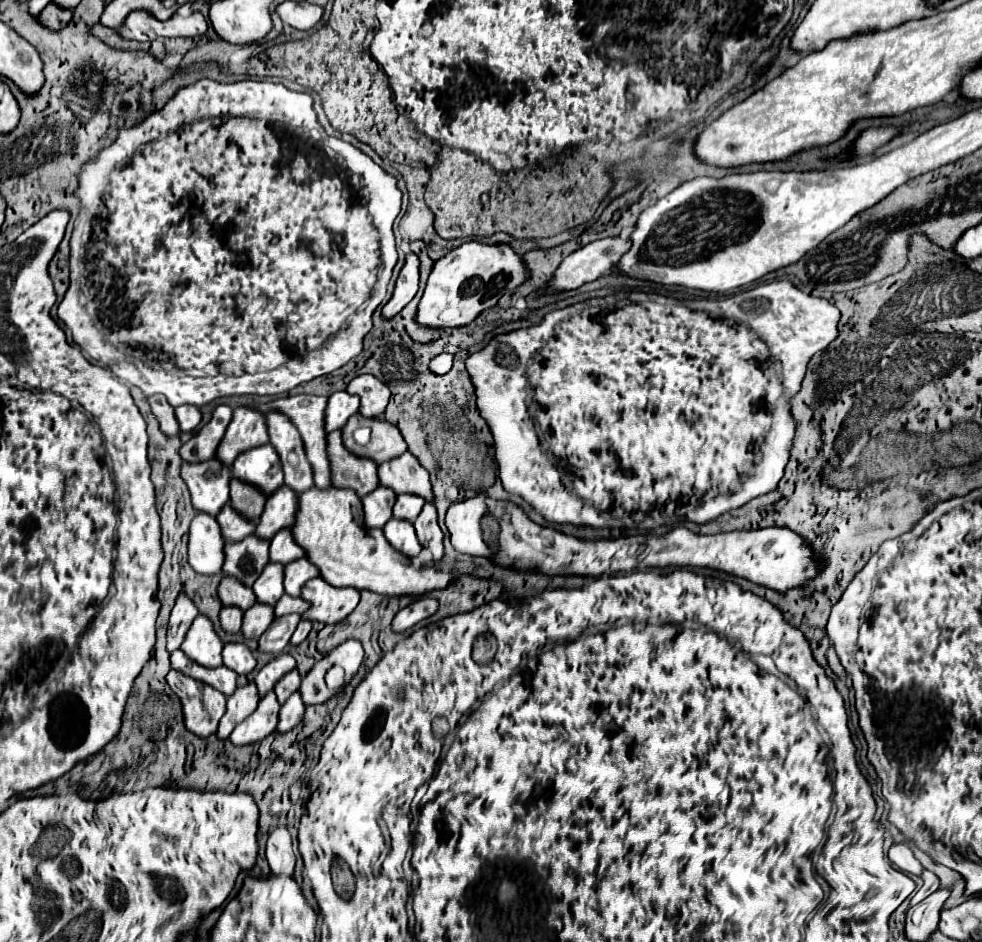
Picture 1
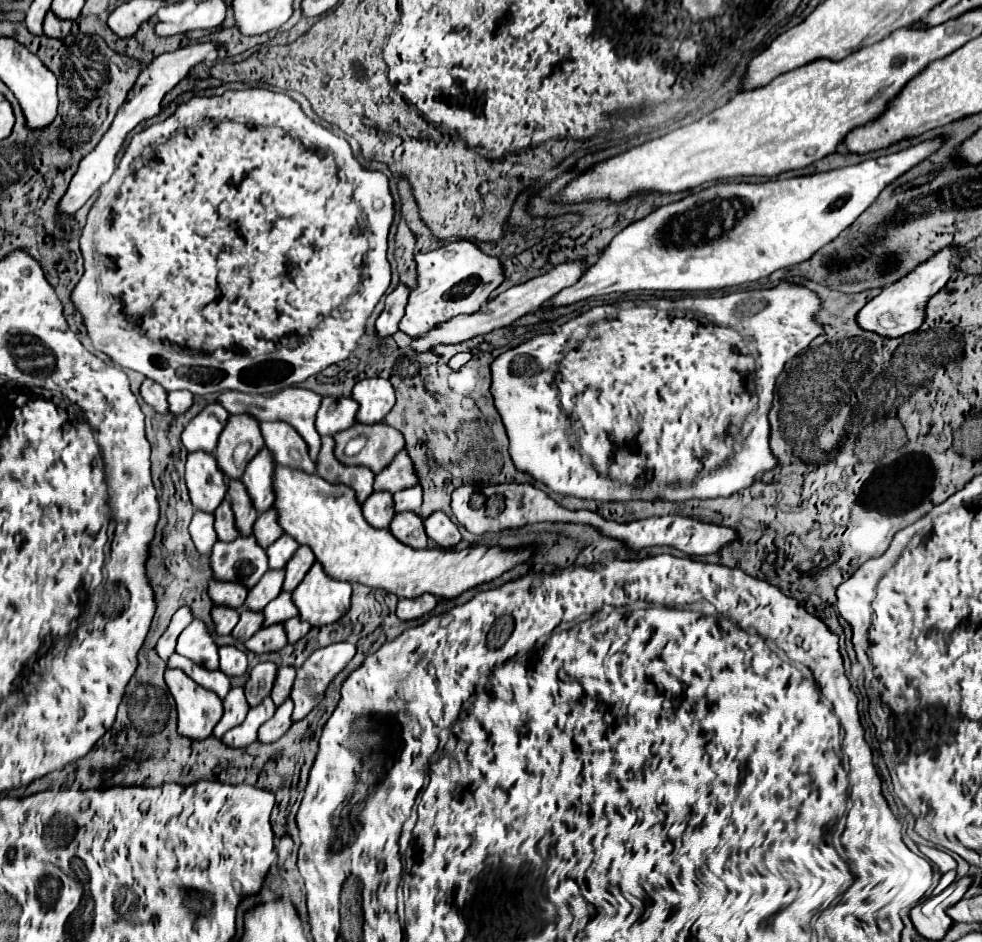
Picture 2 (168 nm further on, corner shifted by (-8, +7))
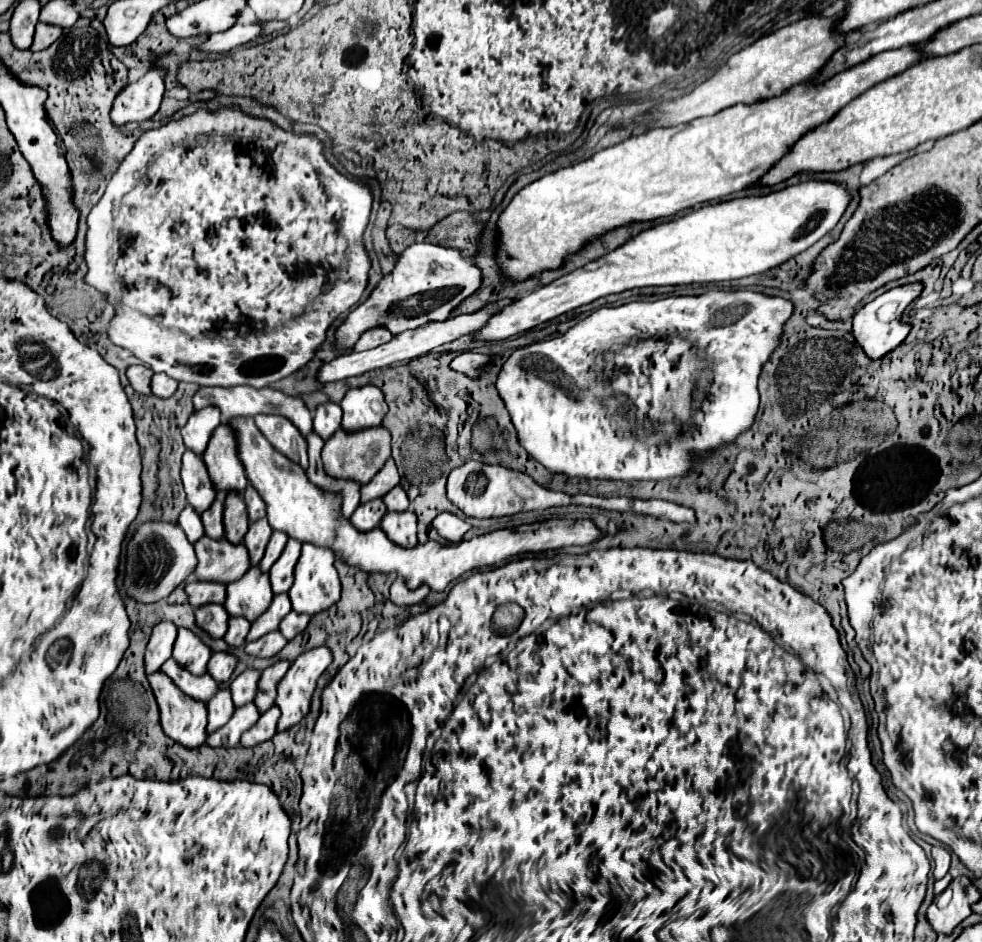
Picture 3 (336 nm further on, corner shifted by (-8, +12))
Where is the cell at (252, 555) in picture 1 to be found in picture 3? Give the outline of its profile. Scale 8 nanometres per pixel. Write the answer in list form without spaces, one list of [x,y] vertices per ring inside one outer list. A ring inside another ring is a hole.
[[[202,537],[202,541],[194,543],[198,565],[196,577],[200,581],[216,581],[216,583],[230,583],[242,579],[250,565],[250,555],[244,543],[230,543],[226,539],[210,539]]]

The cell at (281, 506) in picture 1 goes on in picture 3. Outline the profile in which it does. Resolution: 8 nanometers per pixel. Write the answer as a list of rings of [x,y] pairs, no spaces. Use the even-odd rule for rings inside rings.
[[[260,519],[256,523],[250,525],[246,537],[244,537],[244,545],[248,547],[250,551],[250,559],[252,559],[252,565],[258,565],[262,555],[264,555],[264,549],[268,545],[268,539],[272,535],[272,529],[268,525],[266,519]]]

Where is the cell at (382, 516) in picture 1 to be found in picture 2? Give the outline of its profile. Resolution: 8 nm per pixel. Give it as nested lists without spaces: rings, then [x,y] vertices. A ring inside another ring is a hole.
[[[374,492],[370,498],[362,504],[364,520],[374,528],[388,528],[394,518],[394,504],[392,496],[386,492]]]

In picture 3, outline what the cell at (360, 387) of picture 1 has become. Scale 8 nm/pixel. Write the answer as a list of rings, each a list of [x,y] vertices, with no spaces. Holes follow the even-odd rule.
[[[376,385],[354,387],[346,393],[340,403],[344,411],[342,427],[346,431],[360,431],[368,427],[378,427],[388,413],[388,405],[384,395]]]

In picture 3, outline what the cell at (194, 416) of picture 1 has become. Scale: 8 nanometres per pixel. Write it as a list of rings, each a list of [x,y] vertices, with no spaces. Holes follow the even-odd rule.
[[[156,373],[156,375],[152,377],[152,393],[154,393],[156,397],[162,397],[162,399],[172,397],[172,395],[176,393],[176,389],[178,389],[178,381],[170,379],[168,375]]]

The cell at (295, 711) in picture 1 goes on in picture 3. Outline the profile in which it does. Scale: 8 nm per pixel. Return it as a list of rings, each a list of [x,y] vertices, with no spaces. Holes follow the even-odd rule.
[[[274,705],[272,709],[268,709],[266,713],[262,713],[262,717],[258,719],[258,723],[242,735],[240,745],[244,745],[244,747],[254,747],[254,745],[258,745],[258,743],[264,743],[264,741],[272,739],[274,733],[276,733],[278,717],[280,717],[280,709],[278,709],[276,705]]]

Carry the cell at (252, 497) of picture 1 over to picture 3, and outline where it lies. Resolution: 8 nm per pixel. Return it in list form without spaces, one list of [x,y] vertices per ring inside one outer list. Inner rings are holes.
[[[228,491],[224,499],[224,527],[226,527],[226,539],[232,543],[242,543],[244,535],[248,533],[248,513],[246,503],[242,501],[242,495],[238,491]]]

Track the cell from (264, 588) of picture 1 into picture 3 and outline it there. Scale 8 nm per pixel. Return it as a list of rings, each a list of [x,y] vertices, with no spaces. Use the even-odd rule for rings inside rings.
[[[252,567],[242,579],[228,585],[224,605],[232,617],[246,617],[248,621],[254,621],[272,603],[272,597],[270,575]]]

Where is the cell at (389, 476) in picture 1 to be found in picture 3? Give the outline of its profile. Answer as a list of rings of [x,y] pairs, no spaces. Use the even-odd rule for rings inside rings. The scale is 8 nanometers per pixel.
[[[392,459],[386,461],[386,465],[374,475],[374,479],[366,485],[362,485],[362,503],[372,501],[376,497],[384,497],[390,489],[394,489],[400,483],[398,467]]]

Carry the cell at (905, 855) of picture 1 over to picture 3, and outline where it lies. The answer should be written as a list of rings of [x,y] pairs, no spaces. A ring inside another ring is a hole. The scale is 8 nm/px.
[[[932,847],[932,859],[934,859],[932,873],[936,879],[942,879],[950,869],[950,853],[944,847]]]

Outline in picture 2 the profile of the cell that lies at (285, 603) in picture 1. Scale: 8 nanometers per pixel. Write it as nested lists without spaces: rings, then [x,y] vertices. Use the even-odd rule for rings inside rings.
[[[282,592],[278,598],[274,598],[264,608],[264,624],[262,626],[280,624],[280,622],[286,622],[294,616],[298,616],[298,608],[294,606],[294,602],[290,602],[290,592]]]

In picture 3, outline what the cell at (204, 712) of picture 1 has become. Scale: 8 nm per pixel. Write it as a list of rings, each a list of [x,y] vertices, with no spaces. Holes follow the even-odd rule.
[[[158,671],[148,675],[148,681],[154,689],[156,701],[160,705],[160,723],[164,733],[182,743],[184,747],[198,747],[206,741],[206,723],[208,723],[208,713],[206,713],[206,703],[204,701],[194,701],[194,697],[186,697],[186,693],[182,693],[174,681],[170,681],[170,677],[166,677],[166,673]]]

